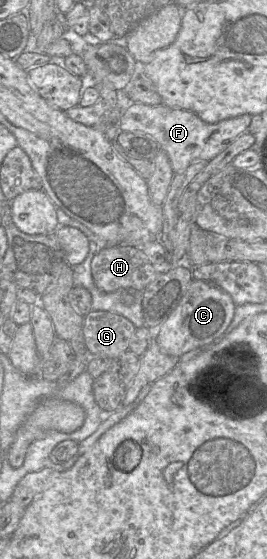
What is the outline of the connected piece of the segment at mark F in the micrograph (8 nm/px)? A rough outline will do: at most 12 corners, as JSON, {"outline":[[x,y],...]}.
{"outline":[[129,103],[120,131],[141,131],[173,172],[209,162],[251,115],[208,124],[191,111]]}

